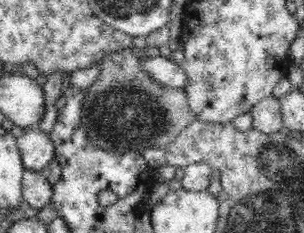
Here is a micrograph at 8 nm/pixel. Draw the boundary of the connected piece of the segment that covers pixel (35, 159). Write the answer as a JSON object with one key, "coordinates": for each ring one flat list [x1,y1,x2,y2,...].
{"coordinates":[[38,128,26,129,16,144,26,170,39,171,54,158,53,142]]}

